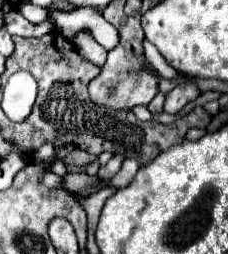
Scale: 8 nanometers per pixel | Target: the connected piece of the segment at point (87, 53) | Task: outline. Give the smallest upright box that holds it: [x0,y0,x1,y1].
[73,28,107,66]

